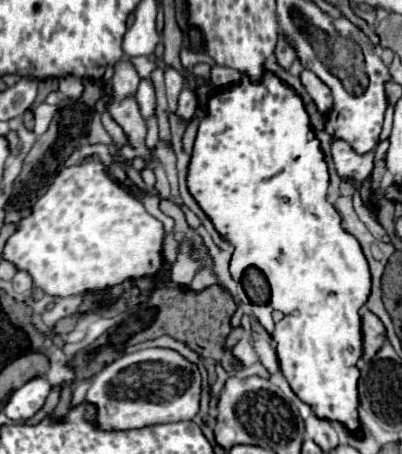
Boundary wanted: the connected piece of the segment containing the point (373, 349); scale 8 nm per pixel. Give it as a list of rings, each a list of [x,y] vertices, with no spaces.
[[[365,312],[363,314],[363,356],[367,360],[371,360],[379,350],[381,346],[385,344],[385,326],[383,322],[371,314],[371,312]]]

